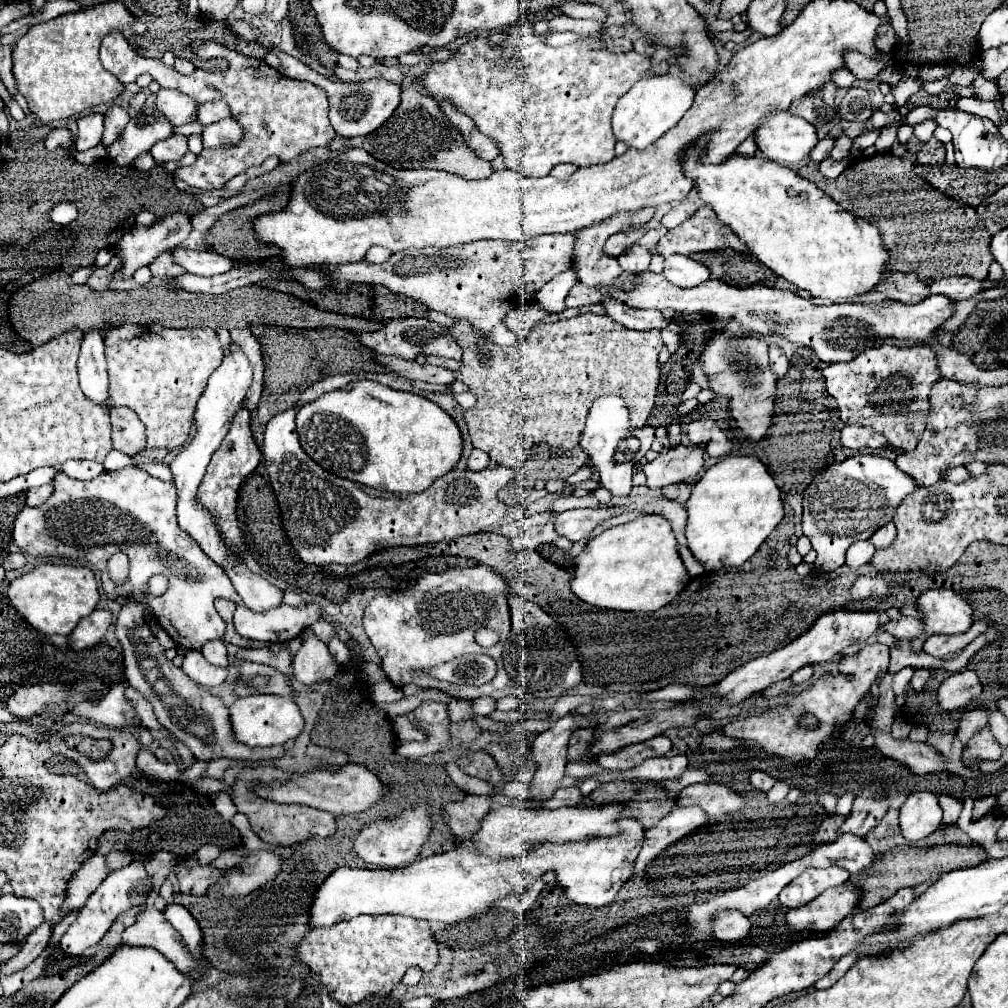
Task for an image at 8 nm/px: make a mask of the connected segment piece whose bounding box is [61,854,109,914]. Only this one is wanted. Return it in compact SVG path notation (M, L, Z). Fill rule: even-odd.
M95 854L89 858L89 862L85 862L69 880L69 888L67 888L67 896L63 902L61 912L73 912L77 908L81 908L89 894L93 894L93 890L105 880L105 876L109 874L109 870L105 868L105 856Z

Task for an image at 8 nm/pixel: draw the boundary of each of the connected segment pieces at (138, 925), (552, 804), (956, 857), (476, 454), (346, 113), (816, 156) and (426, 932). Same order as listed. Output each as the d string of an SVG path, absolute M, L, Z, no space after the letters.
M152 892L145 904L145 908L137 914L137 920L133 926L125 928L123 942L133 946L151 946L155 950L161 950L183 974L193 974L195 962L189 958L187 948L183 944L183 938L179 932L165 920L163 912L155 910L154 901L158 896Z
M577 786L573 788L559 788L553 798L547 798L545 808L559 808L559 806L577 806L581 802L581 792Z
M941 844L941 846L931 846L931 848L913 848L907 846L903 850L893 850L877 858L873 862L873 870L867 870L867 874L851 876L847 884L859 886L861 888L861 898L855 906L853 912L869 910L885 900L889 900L897 890L907 888L907 886L917 886L925 880L931 880L935 876L941 876L951 870L961 870L961 868L973 868L979 862L987 858L987 852L981 846L957 846L957 844Z
M473 450L471 452L471 456L469 456L469 470L483 470L489 464L491 464L491 458L485 452L481 452L481 450Z
M233 20L233 22L229 22L229 30L233 30L233 34L237 34L237 36L243 36L245 40L257 40L261 46L265 46L271 52L275 52L277 58L281 60L281 72L285 76L291 76L291 78L297 76L299 80L307 80L307 82L313 82L313 84L321 86L327 92L327 98L329 98L329 120L331 120L331 126L335 128L337 134L341 134L345 138L355 138L355 136L371 134L373 130L377 130L395 112L395 108L401 102L401 86L399 84L387 82L387 80L333 82L327 76L323 76L323 74L315 72L313 68L309 68L307 64L303 64L301 60L285 54L279 46L269 44L261 34L257 34L257 26L251 24L249 20Z
M825 136L823 140L819 140L819 144L811 150L811 160L813 162L821 162L821 160L825 160L825 158L829 158L829 154L831 154L831 148L835 146L835 138L831 138L831 136Z
M357 916L329 928L313 928L297 946L297 958L319 972L321 984L343 1006L357 1004L365 994L389 994L409 966L431 970L437 964L437 944L427 920L405 916Z

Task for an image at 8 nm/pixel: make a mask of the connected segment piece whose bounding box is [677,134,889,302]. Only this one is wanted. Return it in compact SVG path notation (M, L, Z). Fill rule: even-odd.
M709 134L697 138L697 144L691 144L685 150L681 150L677 162L683 174L687 178L693 178L693 188L697 190L697 196L713 208L715 216L725 226L729 226L743 244L747 244L747 248L759 262L763 262L777 276L783 276L797 288L803 288L811 296L823 298L827 302L841 302L853 294L869 292L881 280L889 254L885 252L879 232L873 224L841 210L841 206L835 204L815 184L797 176L783 164L769 162L767 158L741 156L735 152L729 158L725 158L725 162L705 164L703 158L707 140Z

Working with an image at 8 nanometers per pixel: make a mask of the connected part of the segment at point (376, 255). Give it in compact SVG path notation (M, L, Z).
M371 248L371 250L365 254L365 262L369 262L369 264L379 264L379 262L387 260L389 256L391 256L391 252L385 250L385 248Z

